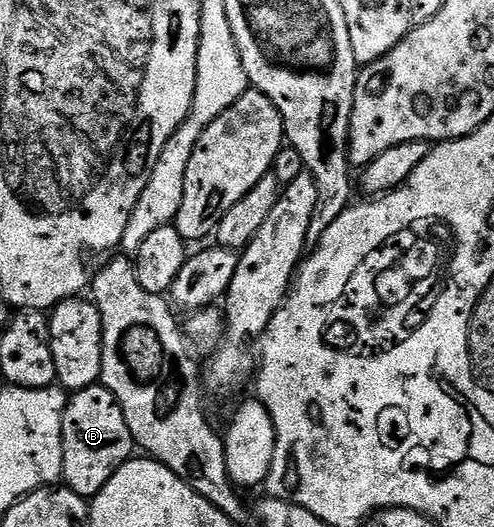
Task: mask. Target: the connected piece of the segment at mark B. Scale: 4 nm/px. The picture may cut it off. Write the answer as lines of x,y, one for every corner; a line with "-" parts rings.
102,385
87,387
75,392
68,400
68,408
64,410
64,420
62,421
62,453
64,454
64,473
62,476
63,486
68,490
78,493
84,500
95,499
96,494
122,469
122,465
127,463
134,455
134,444
130,425
126,425
126,417
122,413
122,405

